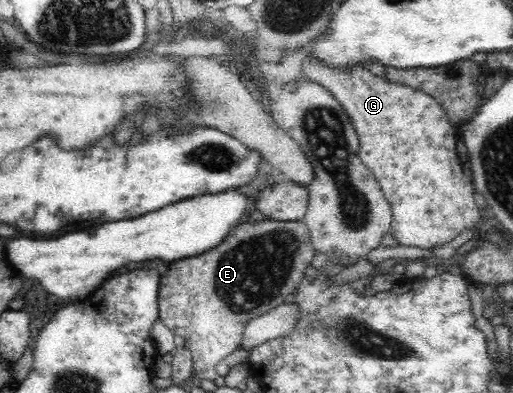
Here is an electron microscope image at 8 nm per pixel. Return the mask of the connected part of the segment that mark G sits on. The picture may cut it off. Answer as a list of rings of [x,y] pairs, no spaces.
[[[303,56],[301,78],[320,84],[335,99],[341,100],[341,104],[345,104],[345,115],[352,121],[359,139],[358,155],[374,175],[375,181],[380,184],[392,207],[390,235],[400,246],[435,250],[437,246],[453,242],[465,229],[474,231],[477,228],[481,214],[473,199],[468,149],[458,135],[456,125],[449,120],[445,109],[432,96],[422,90],[391,82],[369,70],[361,72],[361,68],[357,68],[357,72],[349,72],[349,76],[341,76],[341,71],[336,70],[336,66],[321,63],[321,60],[312,56]]]

